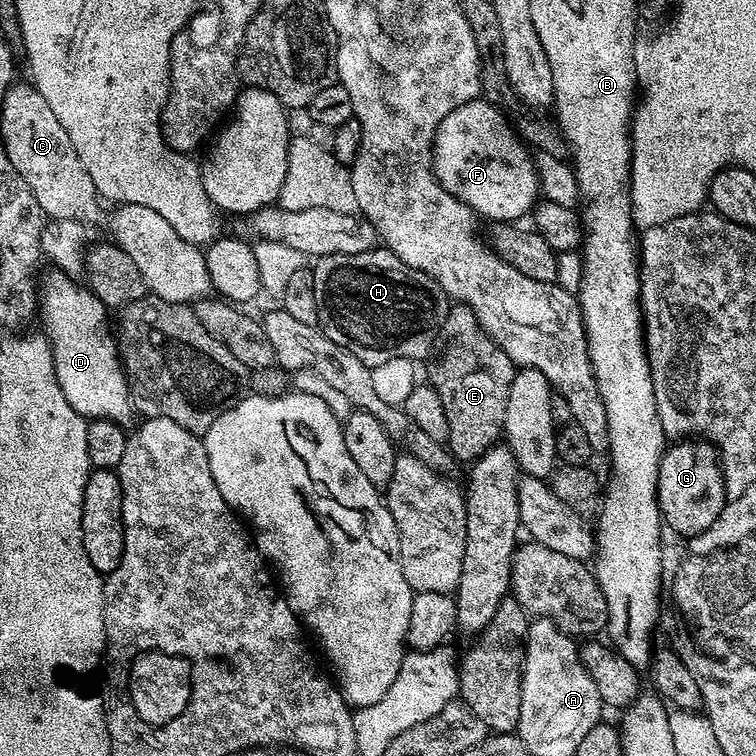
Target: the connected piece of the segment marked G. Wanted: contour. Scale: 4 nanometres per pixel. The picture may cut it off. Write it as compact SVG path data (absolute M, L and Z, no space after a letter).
M699 438L669 443L660 463L656 500L660 503L663 523L667 527L669 524L683 538L710 530L728 500L724 489L724 469L720 466L720 453L716 447Z

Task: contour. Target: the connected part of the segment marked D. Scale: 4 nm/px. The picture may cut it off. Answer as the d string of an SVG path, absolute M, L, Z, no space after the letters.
M52 270L45 278L44 285L39 285L38 288L38 320L44 323L43 335L48 337L48 343L52 345L58 386L62 386L66 402L70 402L70 406L74 406L80 416L88 420L109 420L115 424L131 425L132 416L134 417L132 392L128 389L124 365L120 363L120 350L113 329L108 329L109 309L84 284L75 284L72 279L63 270Z

